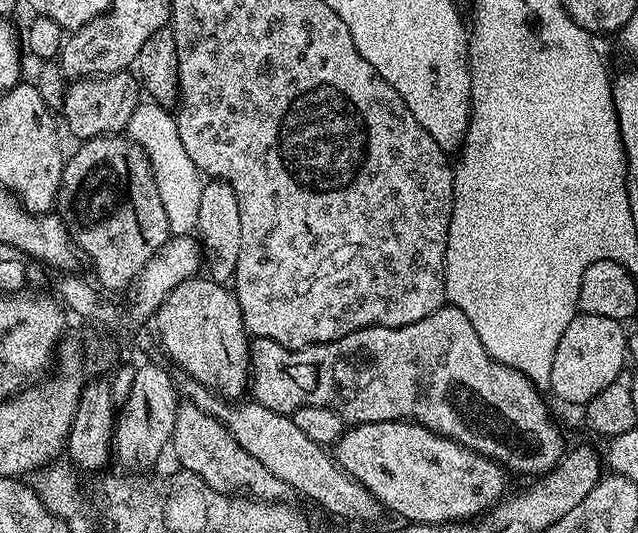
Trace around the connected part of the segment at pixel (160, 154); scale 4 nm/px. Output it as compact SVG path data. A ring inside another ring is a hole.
M152 100L142 101L132 115L127 134L144 149L153 168L153 177L156 178L160 201L167 212L170 231L174 235L190 235L198 225L199 202L205 182L203 174L188 157L187 150L183 149L176 117Z

